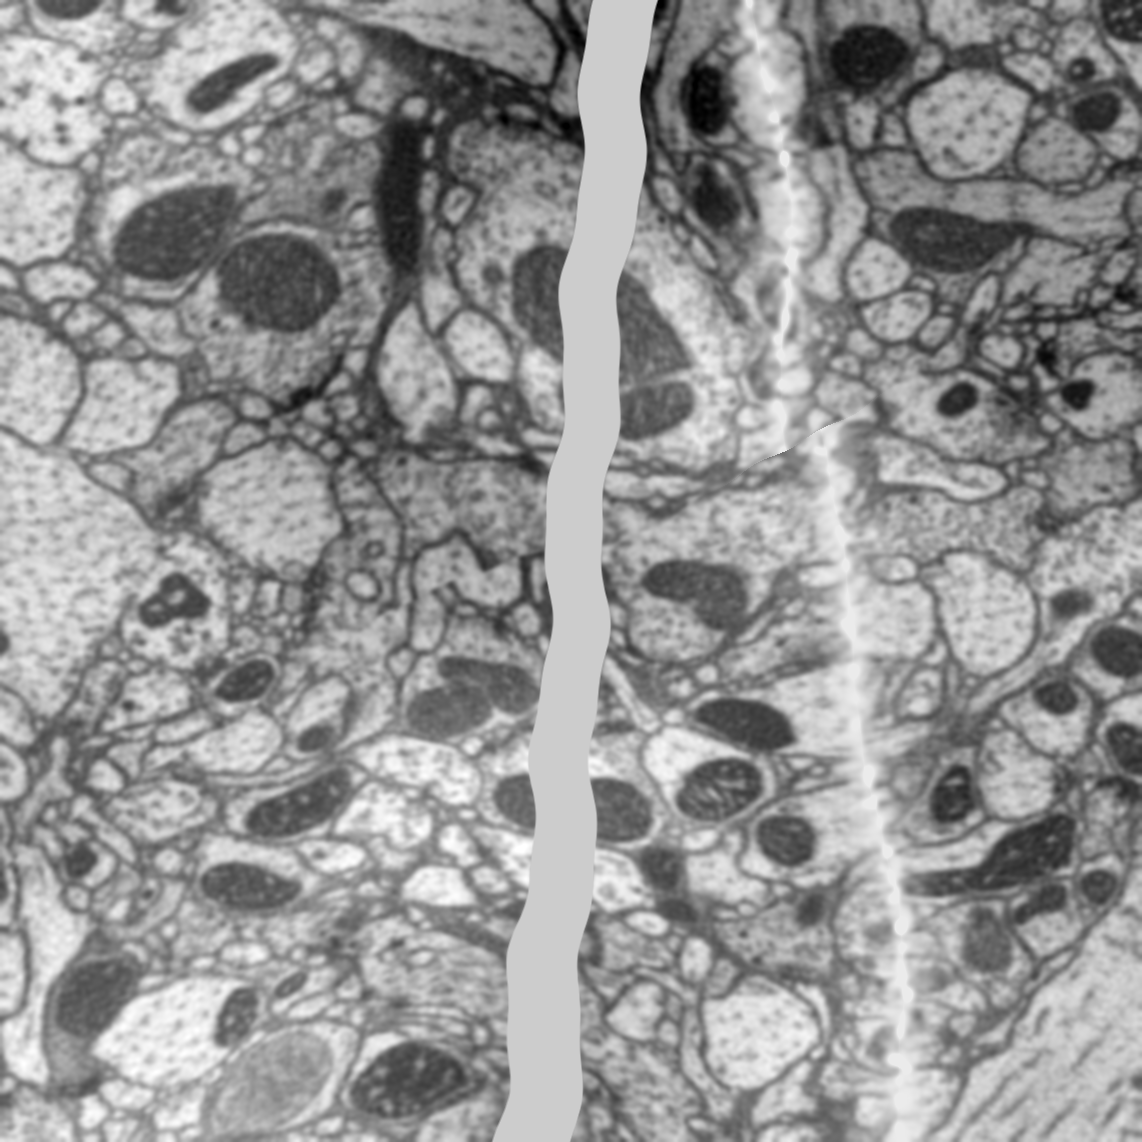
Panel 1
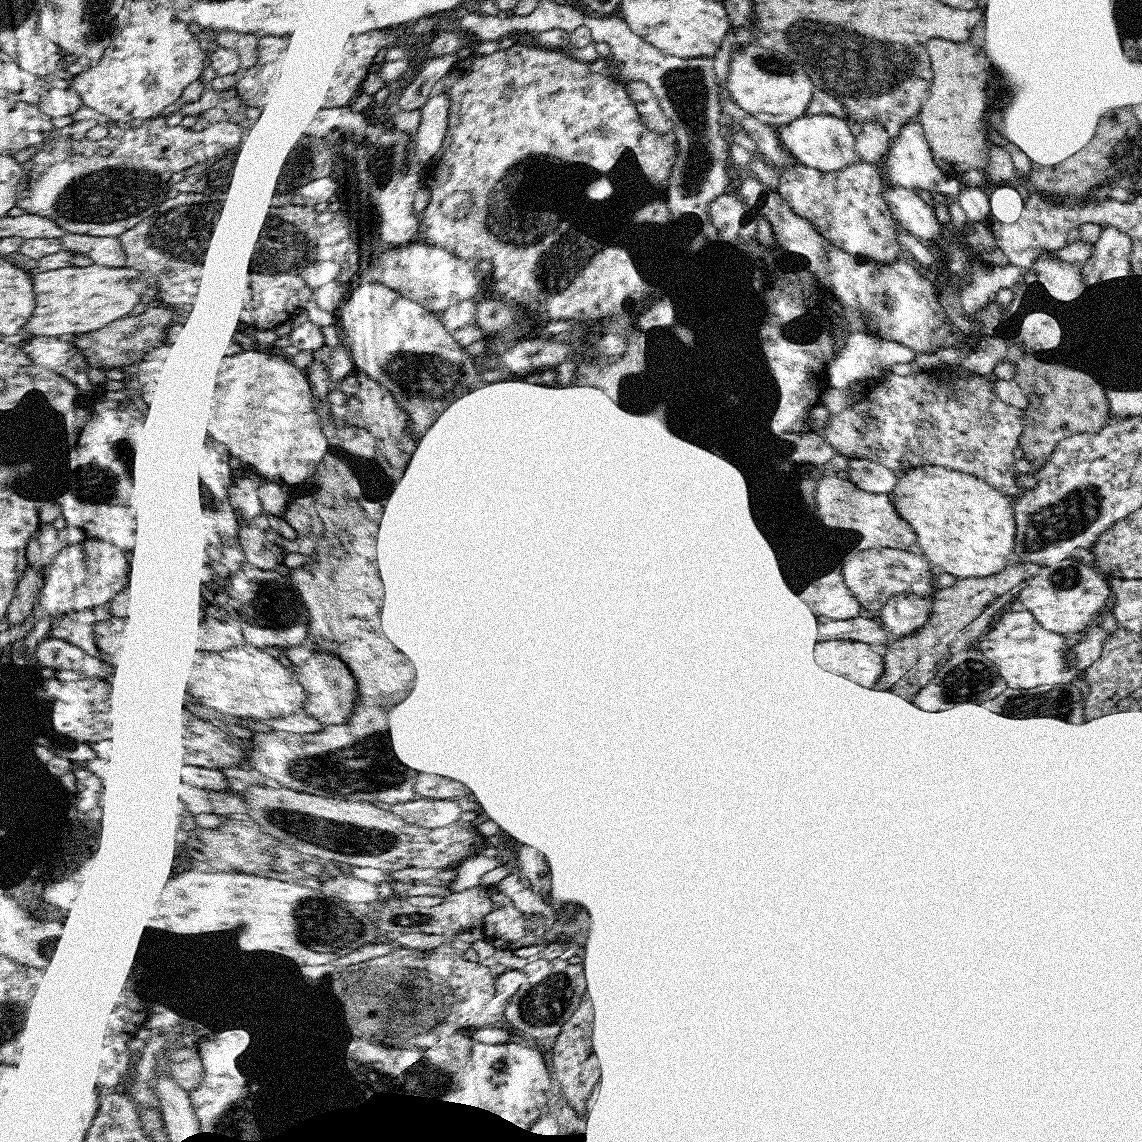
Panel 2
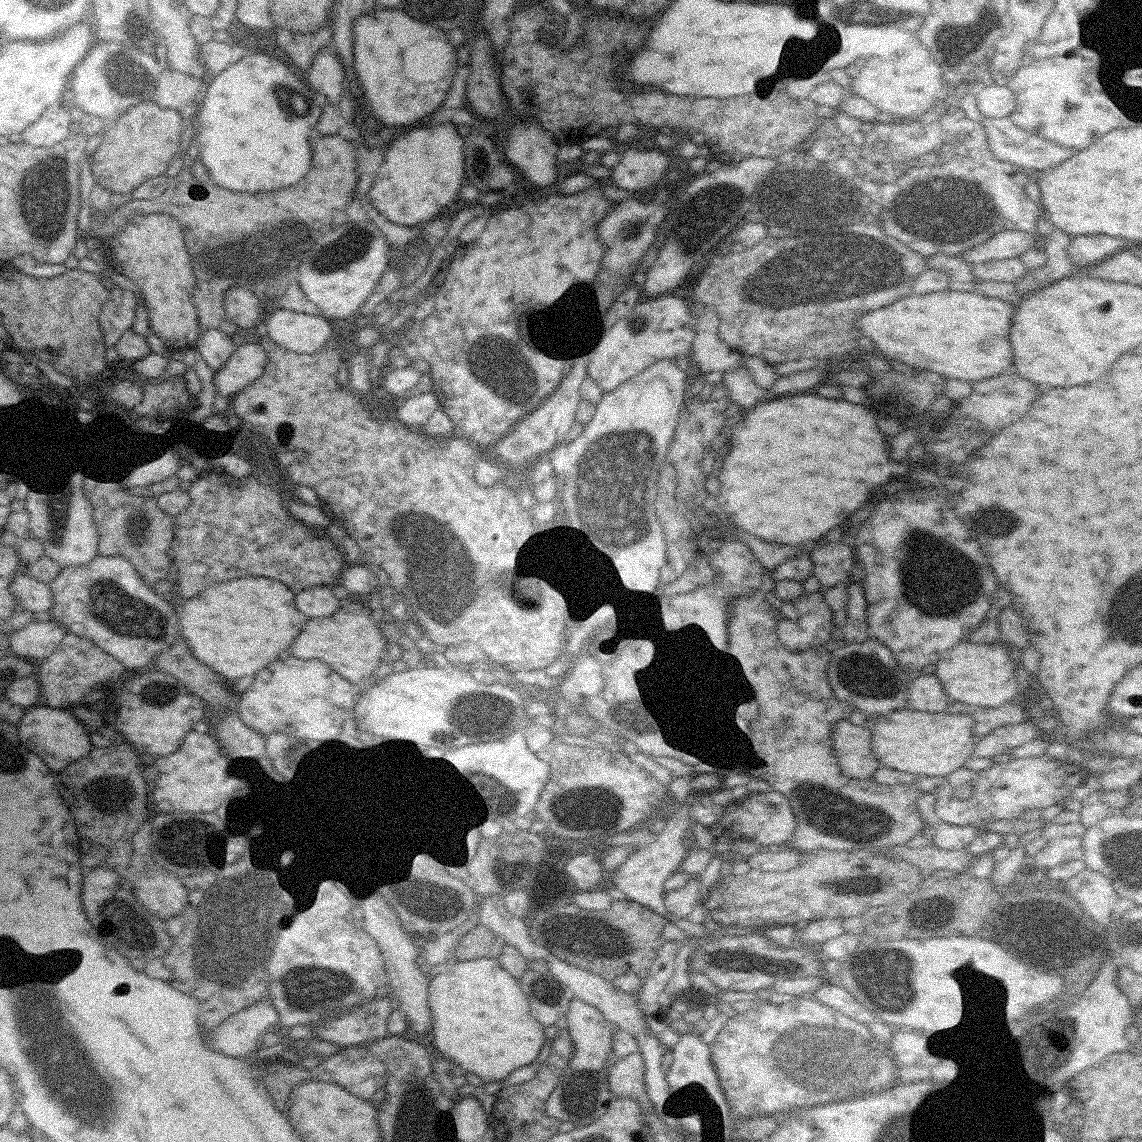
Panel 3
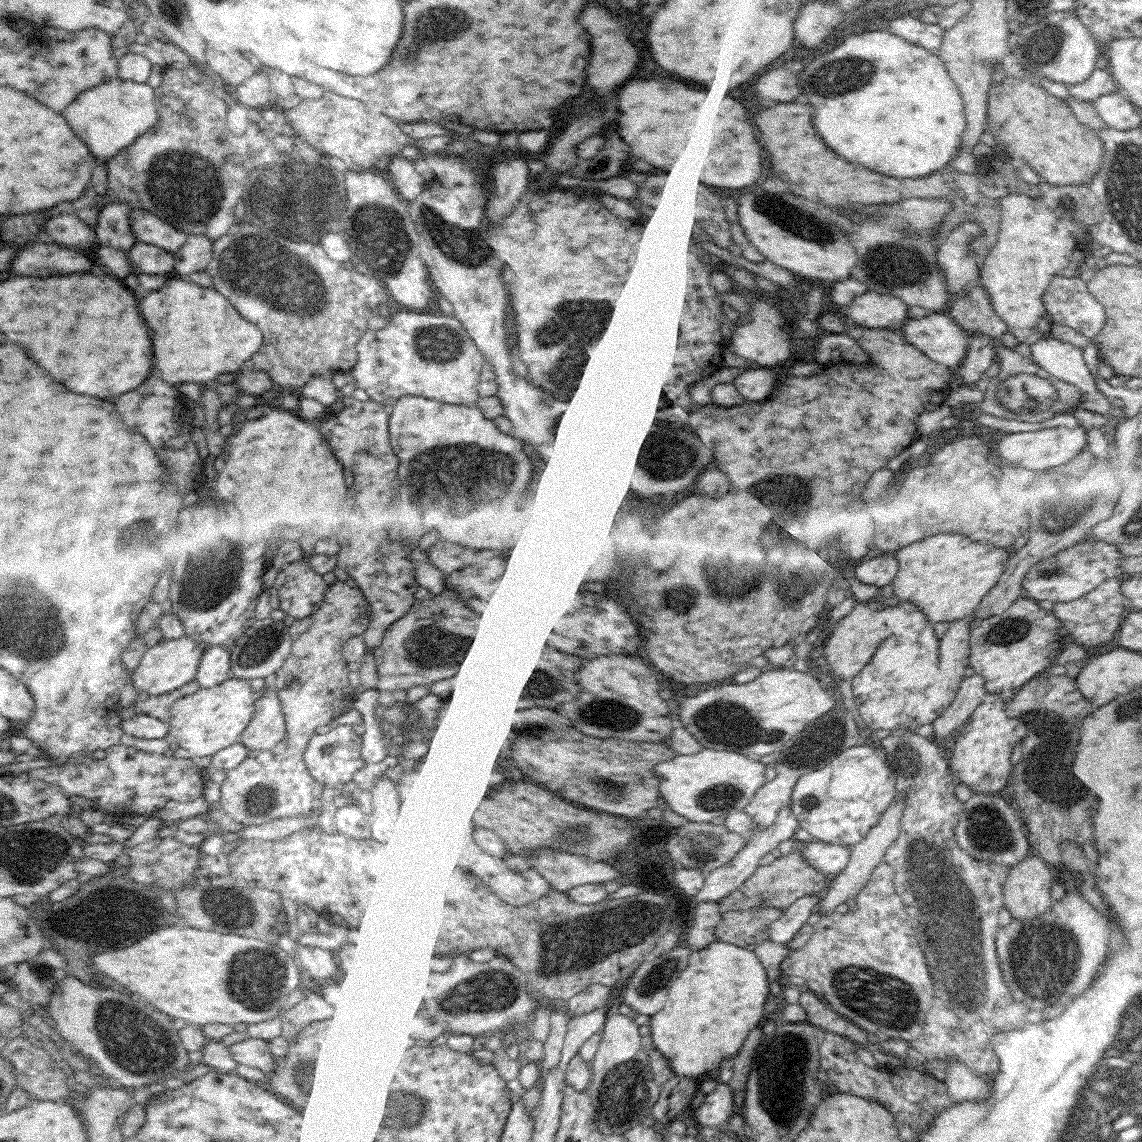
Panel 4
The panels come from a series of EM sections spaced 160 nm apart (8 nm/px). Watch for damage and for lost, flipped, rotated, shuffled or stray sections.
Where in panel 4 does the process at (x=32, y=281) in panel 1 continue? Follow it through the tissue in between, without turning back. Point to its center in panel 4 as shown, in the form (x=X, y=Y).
(x=145, y=227)

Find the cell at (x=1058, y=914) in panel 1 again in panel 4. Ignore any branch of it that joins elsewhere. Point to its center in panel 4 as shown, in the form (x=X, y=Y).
(x=1031, y=887)

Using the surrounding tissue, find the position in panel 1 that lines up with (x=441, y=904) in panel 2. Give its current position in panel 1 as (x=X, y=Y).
(x=332, y=954)

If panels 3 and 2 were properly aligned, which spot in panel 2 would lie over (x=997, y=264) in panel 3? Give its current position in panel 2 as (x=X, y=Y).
(x=55, y=239)

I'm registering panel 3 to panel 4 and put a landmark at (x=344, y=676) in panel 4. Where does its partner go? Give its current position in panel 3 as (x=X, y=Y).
(x=757, y=739)

